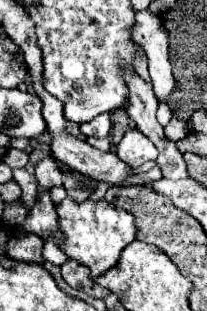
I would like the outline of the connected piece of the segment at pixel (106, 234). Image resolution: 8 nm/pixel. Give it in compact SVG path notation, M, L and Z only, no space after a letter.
M67 197L61 205L57 205L57 213L59 213L59 229L65 235L63 251L69 255L69 259L75 259L81 265L89 267L93 277L99 277L107 273L107 269L113 269L119 263L121 251L131 241L135 241L137 229L131 213L113 207L103 199L75 203Z

